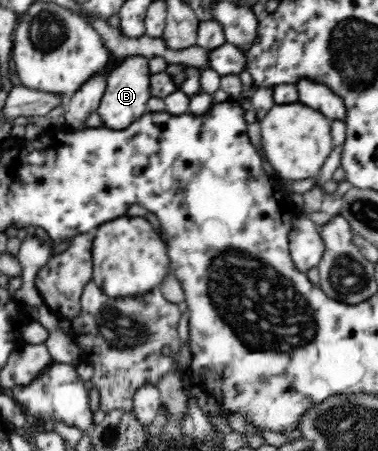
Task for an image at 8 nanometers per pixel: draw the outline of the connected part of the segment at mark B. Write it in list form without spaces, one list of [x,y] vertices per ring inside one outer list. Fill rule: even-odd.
[[[127,56],[118,66],[109,71],[106,76],[108,85],[104,89],[104,95],[96,111],[103,127],[121,130],[147,113],[148,99],[151,98],[150,77],[148,58],[144,56]]]

